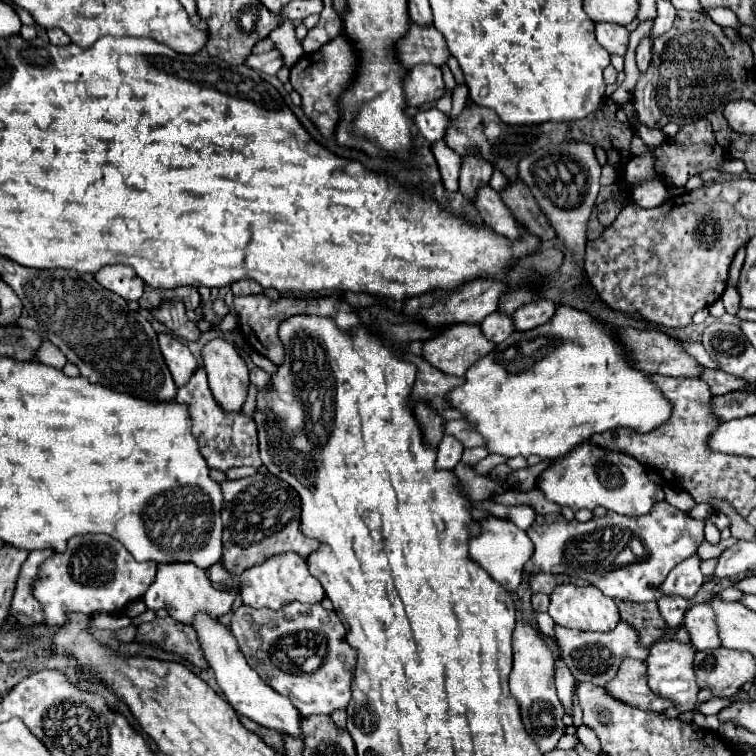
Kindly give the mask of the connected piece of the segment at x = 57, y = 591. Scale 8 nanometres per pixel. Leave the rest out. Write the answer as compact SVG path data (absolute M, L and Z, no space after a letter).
M87 533L71 537L63 553L53 553L41 565L37 581L33 583L33 593L43 605L45 623L61 625L67 611L81 611L89 615L115 613L131 601L143 599L143 593L155 579L155 573L155 561L135 561L135 557L131 557L125 545L121 545L115 537L109 537L107 533Z

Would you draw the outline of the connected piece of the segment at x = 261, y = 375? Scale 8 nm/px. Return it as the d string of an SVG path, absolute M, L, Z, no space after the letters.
M253 369L251 371L251 383L257 387L257 391L261 393L263 389L267 391L271 387L271 375L265 373L263 369Z

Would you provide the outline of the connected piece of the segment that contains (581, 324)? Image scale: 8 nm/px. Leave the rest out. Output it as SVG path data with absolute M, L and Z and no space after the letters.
M561 305L553 319L537 329L511 333L491 353L473 363L465 373L465 383L447 393L447 403L461 411L463 419L485 439L489 453L503 457L539 455L541 459L557 459L595 433L617 427L647 433L671 415L671 403L651 385L649 375L627 369L627 361L623 361L623 355L615 349L611 333L587 311L569 305Z

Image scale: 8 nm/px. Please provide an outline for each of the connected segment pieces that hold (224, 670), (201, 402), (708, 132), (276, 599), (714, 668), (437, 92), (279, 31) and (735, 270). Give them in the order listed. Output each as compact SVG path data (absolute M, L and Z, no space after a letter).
M199 611L197 613L193 627L197 631L197 639L199 639L199 645L201 645L201 653L203 653L205 661L207 661L207 665L215 671L217 685L225 693L225 697L231 703L231 707L239 715L249 717L251 721L255 721L255 723L259 723L259 725L263 725L267 729L273 729L273 731L279 731L281 735L289 735L293 739L301 739L303 741L305 735L303 735L303 729L301 729L299 711L291 705L291 701L287 701L287 697L275 693L257 675L257 671L249 667L247 659L239 651L239 645L235 643L235 637L233 637L231 629L227 625L223 625L219 619L215 619L209 613L205 613L205 611Z
M201 367L195 369L191 379L183 387L177 389L175 401L181 405L187 405L189 417L193 423L193 435L199 443L201 455L205 457L211 469L227 471L229 467L241 467L241 465L259 467L261 465L257 427L253 419L249 419L245 413L227 413L215 403L211 389L207 385L207 373Z
M699 119L691 125L685 125L681 135L683 135L683 145L677 143L675 139L667 139L663 145L659 145L655 149L655 171L661 177L671 179L673 187L685 187L689 177L699 175L707 169L719 169L721 163L725 161L725 149L723 149L723 155L721 155L721 147L715 141L711 123L707 119Z
M281 553L269 557L263 565L253 565L241 573L241 599L245 605L253 609L261 609L261 607L279 609L291 601L317 603L323 599L323 595L325 591L321 583L309 573L307 561L297 553Z
M725 647L705 649L695 653L695 677L701 689L709 689L717 697L733 697L747 681L755 679L755 657L747 651L733 651Z
M431 63L415 65L407 71L407 77L403 77L403 93L407 99L407 105L419 107L423 103L437 101L445 91L445 83L441 77L441 69Z
M283 19L275 31L271 31L271 41L285 57L285 67L295 65L295 61L303 55L301 41L295 37L295 27L289 19Z
M741 247L735 257L733 257L733 263L731 263L731 269L729 269L729 285L737 285L737 279L739 279L739 271L741 271L741 265L743 265L743 259L745 259L745 247Z

